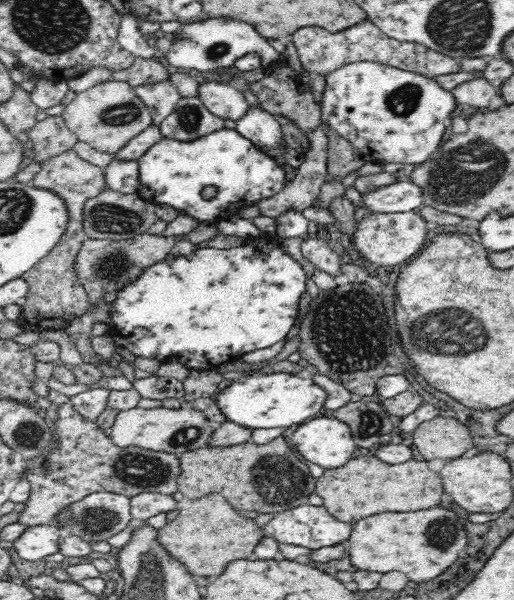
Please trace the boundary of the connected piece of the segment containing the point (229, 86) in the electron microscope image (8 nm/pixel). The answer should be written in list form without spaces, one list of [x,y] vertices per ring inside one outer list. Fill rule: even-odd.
[[[207,82],[199,86],[199,97],[208,110],[224,120],[240,120],[250,108],[243,91],[233,83]]]

